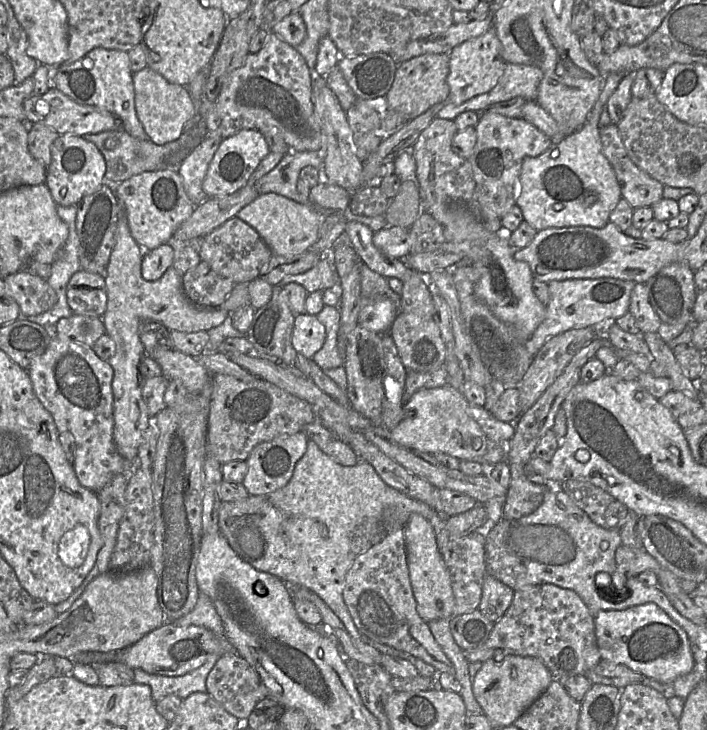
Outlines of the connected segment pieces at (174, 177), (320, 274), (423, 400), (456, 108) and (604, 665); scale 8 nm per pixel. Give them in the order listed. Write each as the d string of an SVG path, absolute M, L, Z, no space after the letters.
M176 169L143 172L115 185L114 194L123 208L130 233L145 251L168 243L177 228L194 212L195 205L187 196L182 178Z
M331 253L325 255L314 267L308 271L285 277L277 286L283 287L288 283L298 283L303 286L308 293L315 291L325 291L334 287L339 282L335 264Z
M451 385L420 389L403 405L405 418L391 429L391 435L395 442L408 449L430 454L441 452L476 462L486 454L491 441L467 413L468 404L464 394Z
M506 63L503 76L489 92L473 97L462 104L447 103L438 113L438 118L455 120L463 112L481 113L493 104L513 98L536 101L543 72L535 66Z
M601 659L598 664L586 673L593 684L604 684L622 689L634 683L644 681L644 676L629 667Z

